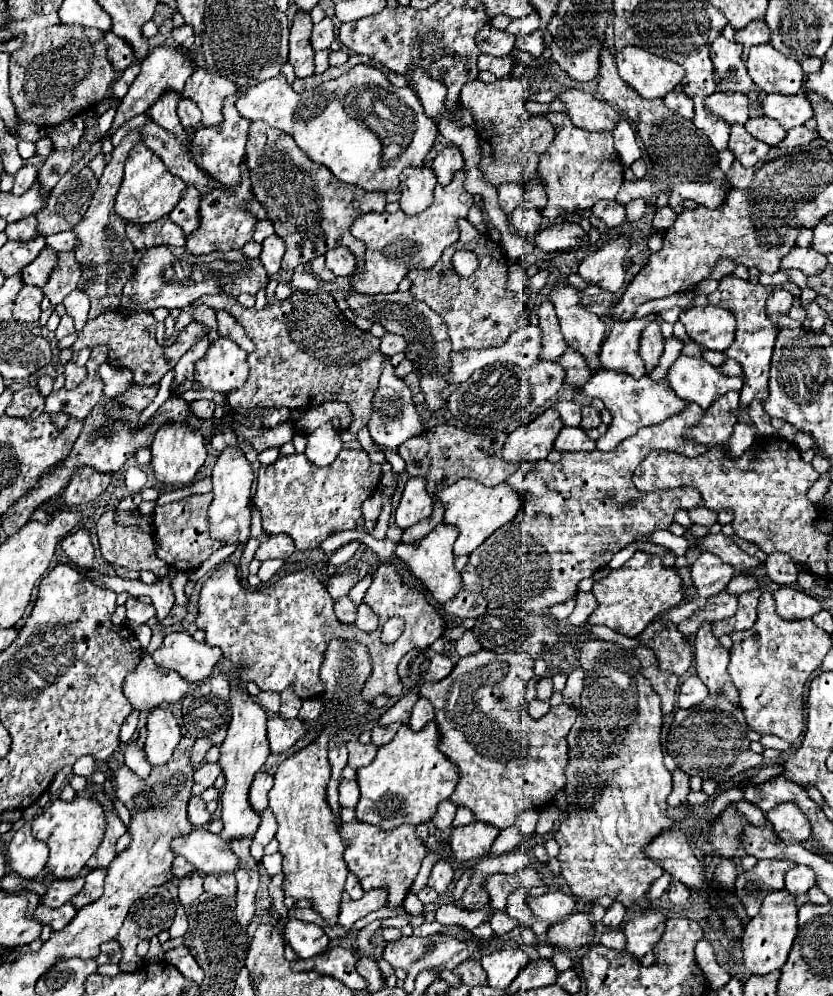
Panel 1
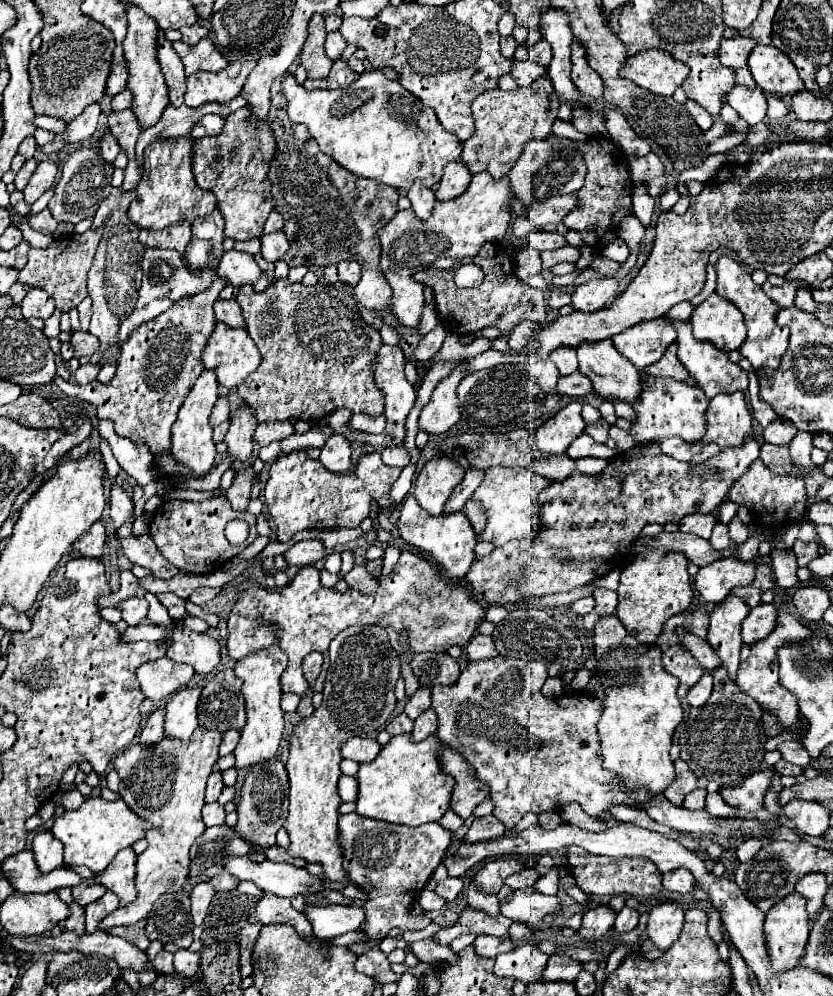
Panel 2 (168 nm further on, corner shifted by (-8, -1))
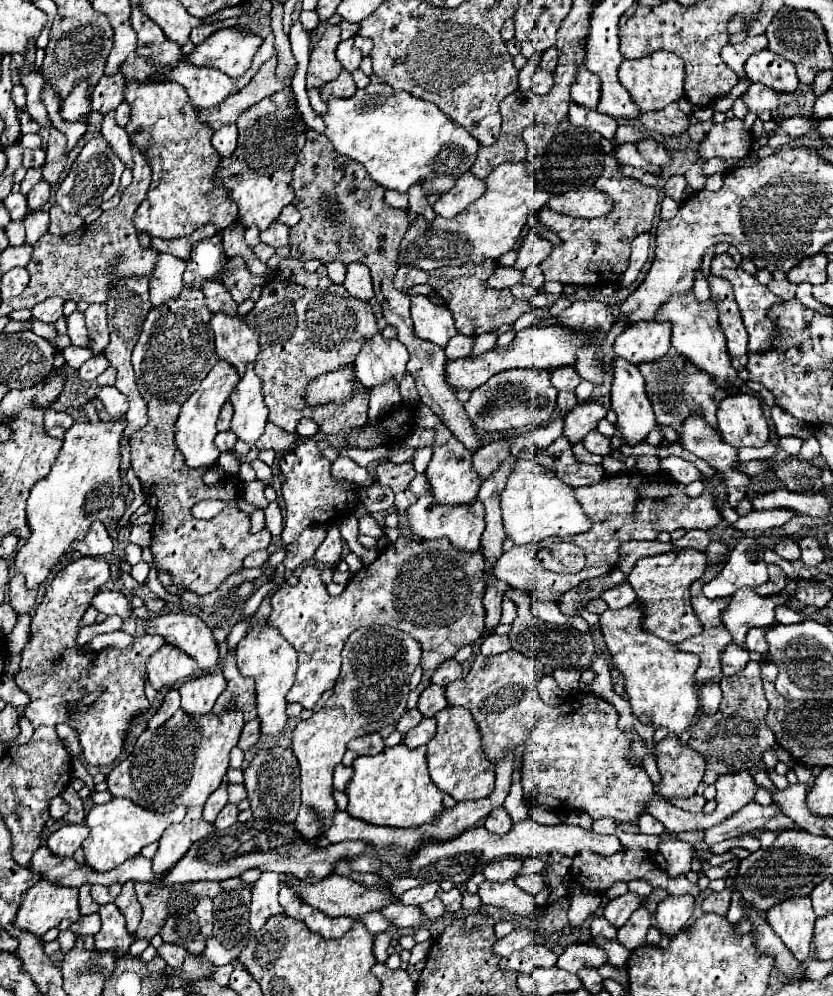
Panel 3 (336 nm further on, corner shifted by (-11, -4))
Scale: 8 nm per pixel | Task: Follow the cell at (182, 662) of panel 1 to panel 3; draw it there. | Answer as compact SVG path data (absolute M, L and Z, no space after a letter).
M154 615L144 621L144 631L150 635L162 635L166 643L194 657L200 669L214 669L218 665L218 645L212 629L196 615Z

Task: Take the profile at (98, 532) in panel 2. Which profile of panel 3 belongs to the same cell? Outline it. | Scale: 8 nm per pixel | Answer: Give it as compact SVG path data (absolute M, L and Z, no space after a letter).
M94 521L90 525L88 535L80 541L74 541L72 549L86 555L86 557L106 557L112 551L112 539L110 539L104 523Z

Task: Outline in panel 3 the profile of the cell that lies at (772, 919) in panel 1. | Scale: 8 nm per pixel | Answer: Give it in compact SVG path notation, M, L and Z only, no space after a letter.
M790 897L774 905L766 921L798 961L808 959L816 921L810 897Z

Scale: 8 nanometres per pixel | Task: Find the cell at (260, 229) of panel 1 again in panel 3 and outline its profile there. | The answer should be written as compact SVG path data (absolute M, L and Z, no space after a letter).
M286 205L284 209L282 209L282 213L280 213L280 217L278 217L282 223L286 223L288 227L292 227L294 223L298 223L300 221L300 213L298 213L298 209L296 209L296 205Z

